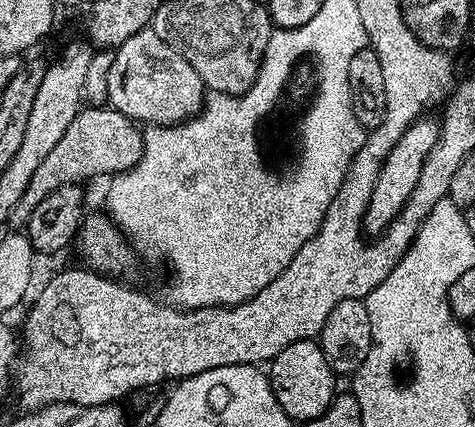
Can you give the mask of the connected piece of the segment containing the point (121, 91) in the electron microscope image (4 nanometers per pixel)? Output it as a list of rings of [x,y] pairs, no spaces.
[[[151,27],[143,28],[134,38],[126,38],[120,47],[111,53],[112,65],[108,68],[108,100],[107,103],[131,120],[143,122],[148,126],[167,126],[182,124],[185,120],[197,115],[206,100],[206,89],[202,78],[198,78],[198,70],[182,58],[158,34],[154,34]]]

